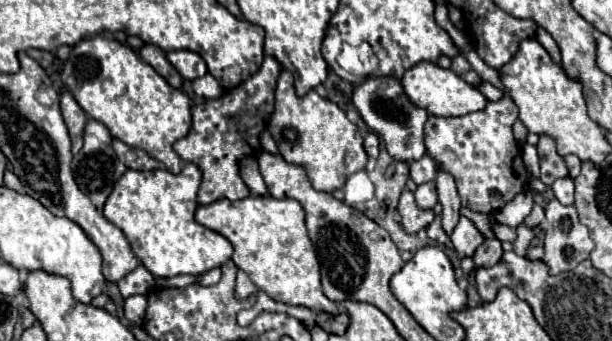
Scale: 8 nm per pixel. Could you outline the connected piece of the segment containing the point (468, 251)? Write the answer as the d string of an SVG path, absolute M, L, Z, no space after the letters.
M460 216L454 232L450 234L450 240L460 256L472 256L476 246L480 246L480 242L484 242L484 236L470 218Z

